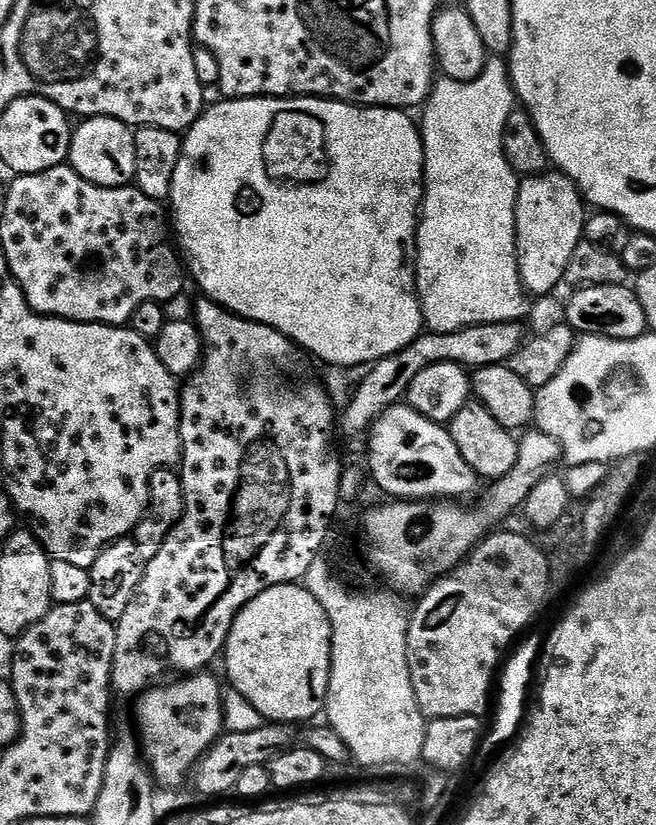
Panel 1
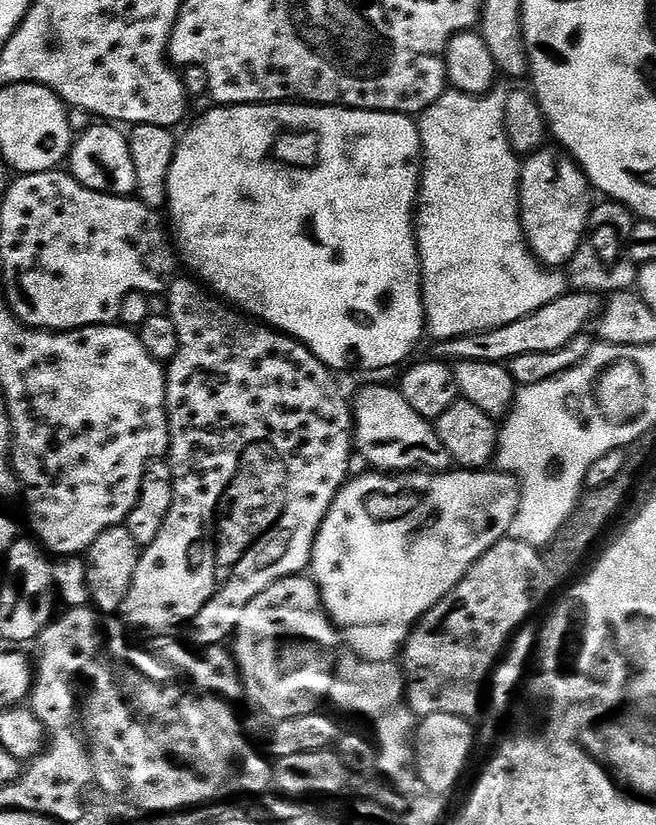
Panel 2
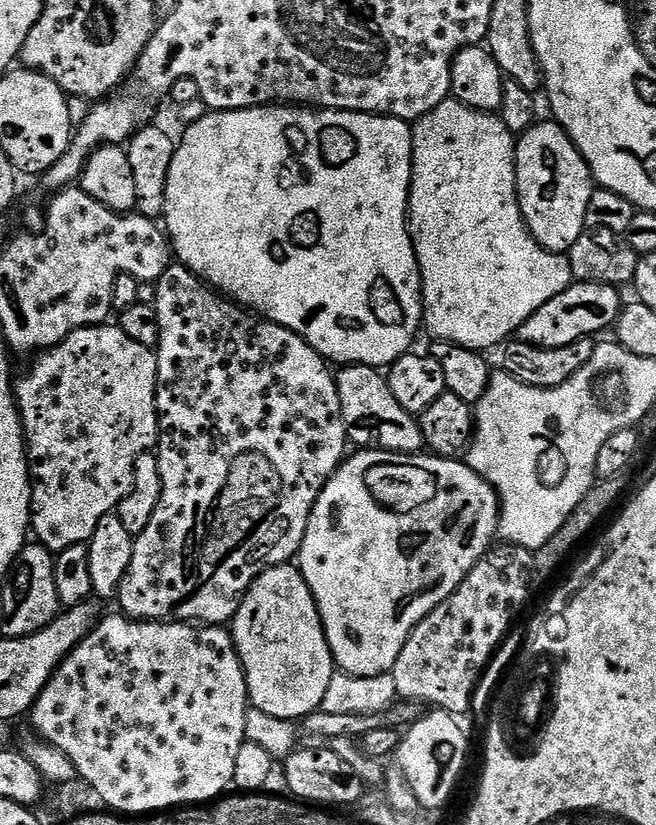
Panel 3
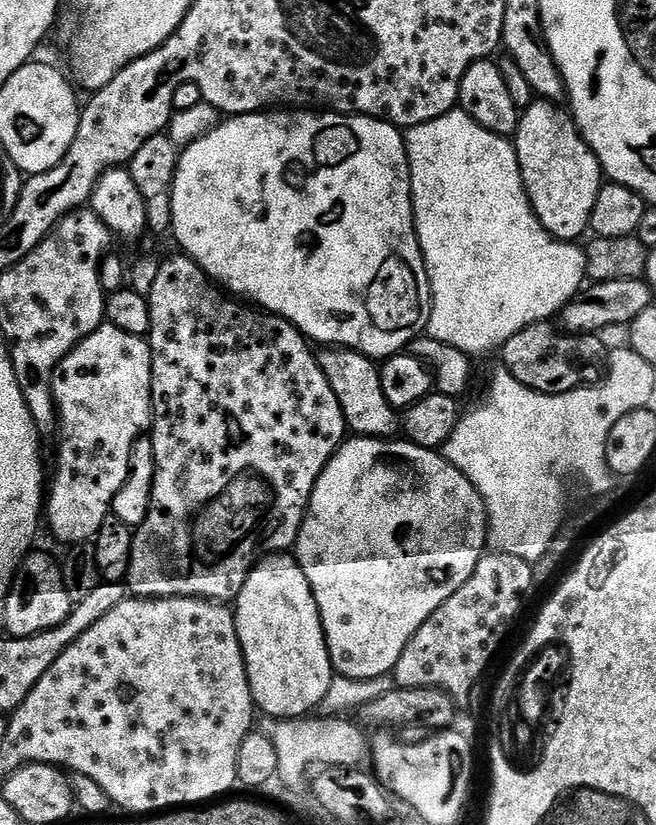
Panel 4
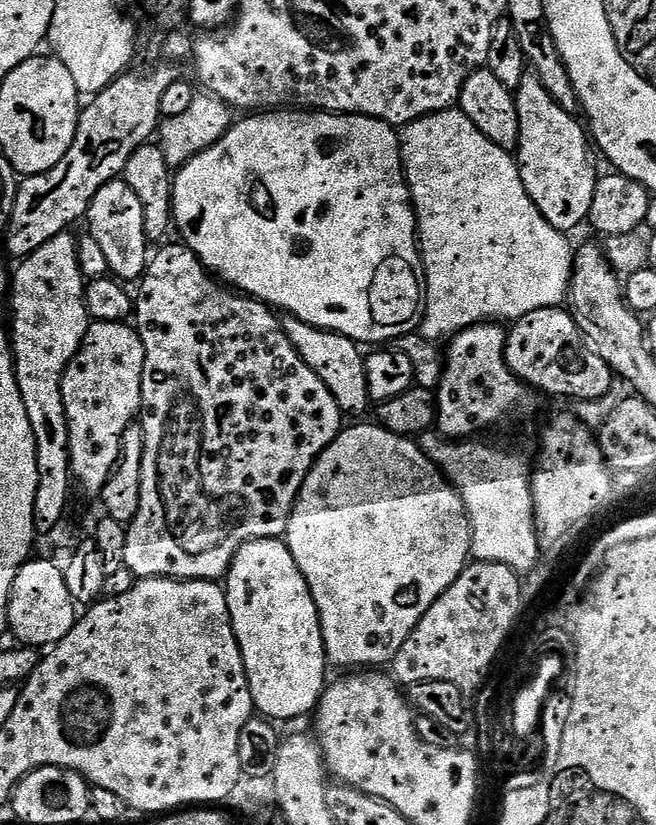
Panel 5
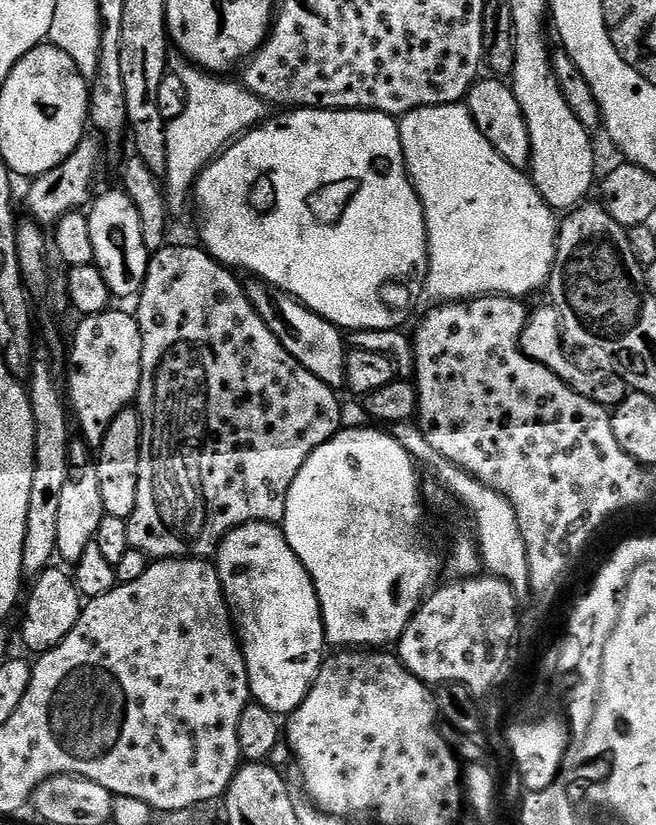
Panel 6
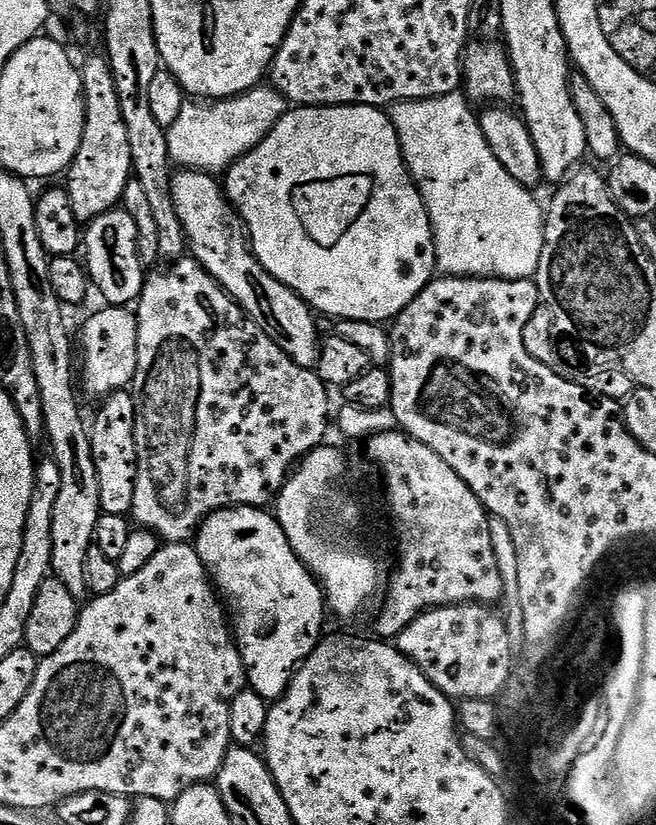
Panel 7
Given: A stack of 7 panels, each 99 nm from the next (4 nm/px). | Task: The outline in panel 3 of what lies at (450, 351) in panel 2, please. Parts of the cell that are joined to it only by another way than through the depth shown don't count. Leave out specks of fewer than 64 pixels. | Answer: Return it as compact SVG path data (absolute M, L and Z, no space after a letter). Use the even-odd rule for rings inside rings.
M573 282L558 298L550 298L546 306L536 313L520 327L518 340L521 344L532 344L535 348L557 348L558 346L570 346L579 340L599 337L599 332L604 332L613 327L619 320L621 312L626 307L626 300L620 297L621 289L615 284L585 284Z

